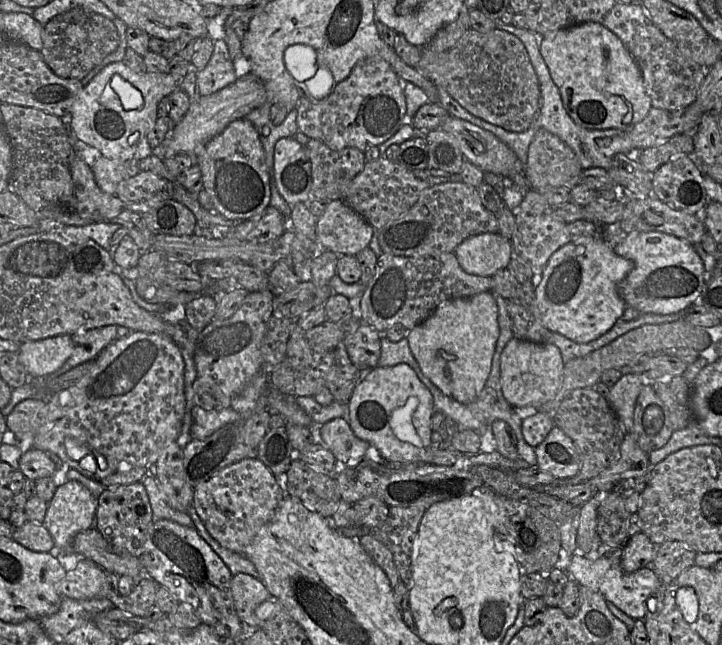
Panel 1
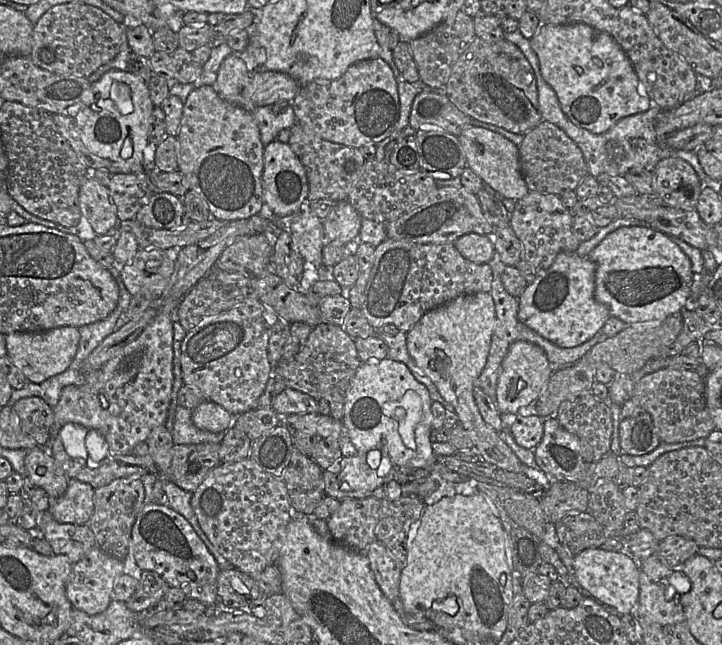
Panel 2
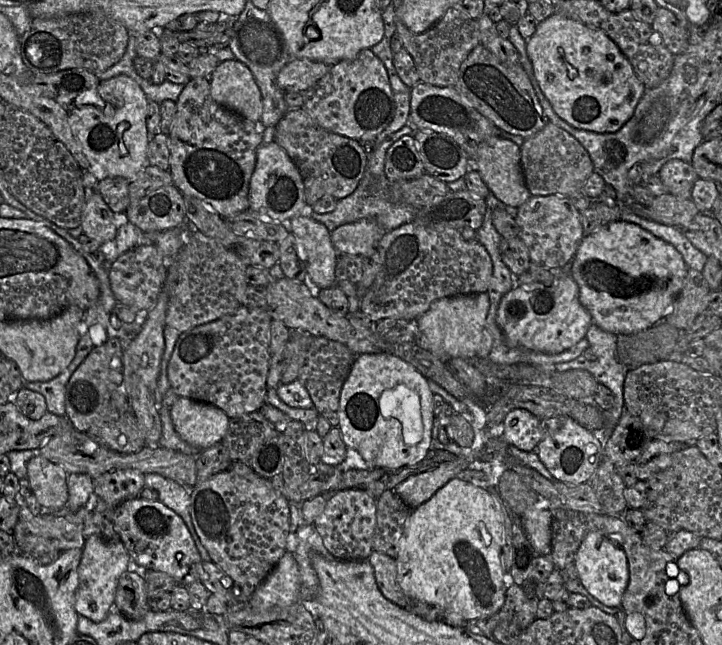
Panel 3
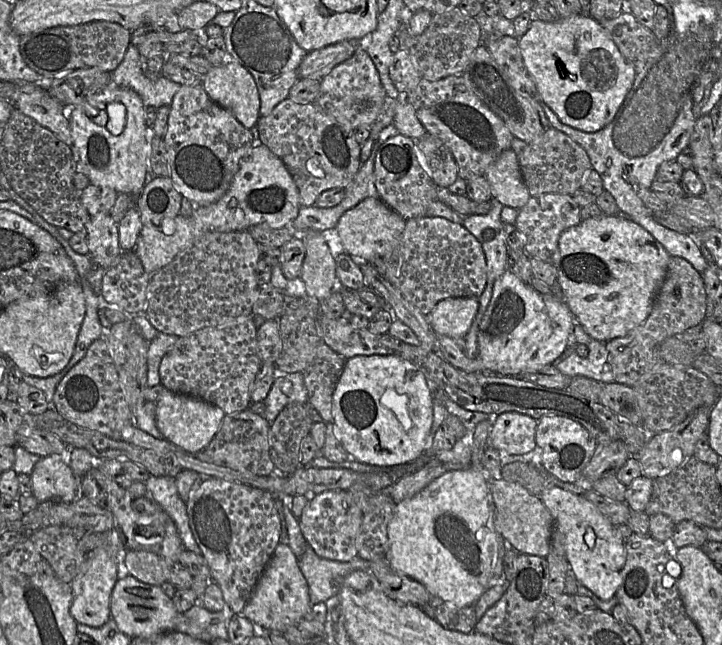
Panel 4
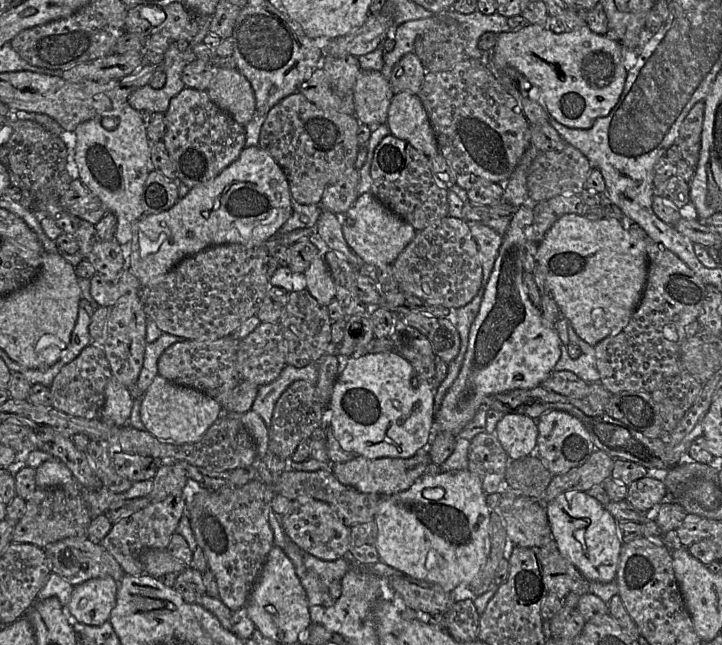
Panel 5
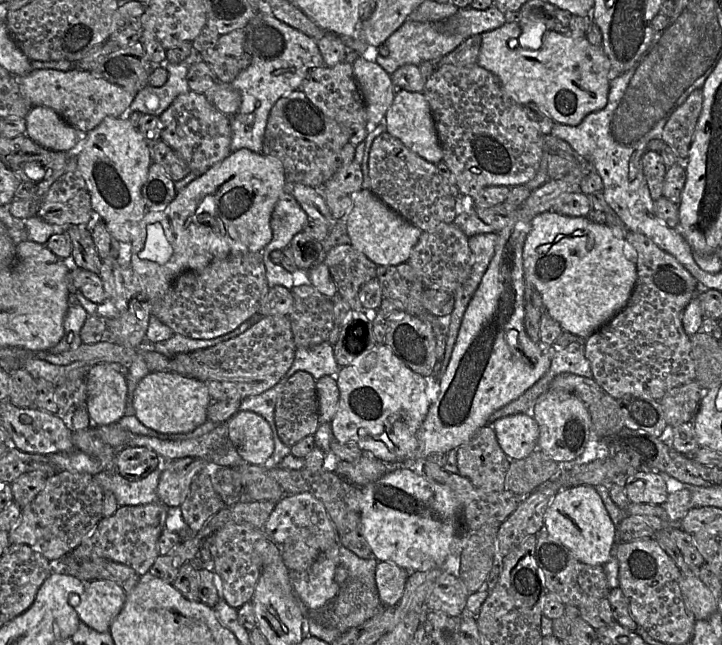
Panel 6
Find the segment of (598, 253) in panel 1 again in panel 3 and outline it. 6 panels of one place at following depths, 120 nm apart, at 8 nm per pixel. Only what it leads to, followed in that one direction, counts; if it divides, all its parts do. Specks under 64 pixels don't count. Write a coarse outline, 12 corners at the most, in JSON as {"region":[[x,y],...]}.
{"region":[[568,271],[500,301],[508,346],[559,354],[593,320]]}

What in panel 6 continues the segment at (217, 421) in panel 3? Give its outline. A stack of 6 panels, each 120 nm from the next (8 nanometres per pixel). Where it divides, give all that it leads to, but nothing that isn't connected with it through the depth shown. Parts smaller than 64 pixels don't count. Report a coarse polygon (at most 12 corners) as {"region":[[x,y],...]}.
{"region":[[152,372],[134,392],[136,418],[162,434],[207,421],[206,385]]}

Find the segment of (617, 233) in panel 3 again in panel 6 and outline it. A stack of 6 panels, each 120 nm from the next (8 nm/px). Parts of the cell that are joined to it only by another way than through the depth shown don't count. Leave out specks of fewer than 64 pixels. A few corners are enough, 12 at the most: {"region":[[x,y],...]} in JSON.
{"region":[[548,211],[524,282],[582,338],[628,303],[636,253],[606,224]]}

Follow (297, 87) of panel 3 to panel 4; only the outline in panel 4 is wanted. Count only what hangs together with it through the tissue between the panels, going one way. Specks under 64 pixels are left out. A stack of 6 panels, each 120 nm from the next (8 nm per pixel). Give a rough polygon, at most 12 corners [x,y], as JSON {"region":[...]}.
{"region":[[352,39],[308,52],[298,77],[321,81],[359,47]]}

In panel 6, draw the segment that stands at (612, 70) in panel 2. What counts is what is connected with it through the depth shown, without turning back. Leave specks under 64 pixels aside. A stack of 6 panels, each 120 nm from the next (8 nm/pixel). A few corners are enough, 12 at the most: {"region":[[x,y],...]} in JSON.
{"region":[[519,24],[481,34],[477,64],[516,103],[577,126],[608,101],[611,63],[586,36]]}

